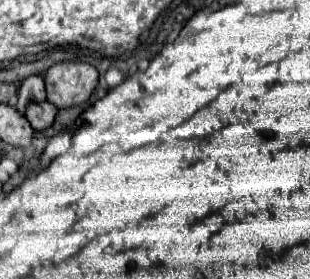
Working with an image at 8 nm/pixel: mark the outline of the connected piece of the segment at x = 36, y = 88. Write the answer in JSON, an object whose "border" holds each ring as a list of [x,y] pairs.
{"border":[[[42,75],[26,77],[20,83],[20,89],[18,89],[18,105],[16,105],[16,109],[20,113],[24,113],[26,103],[30,103],[30,101],[44,101],[44,99],[46,99],[46,89],[44,89]]]}

